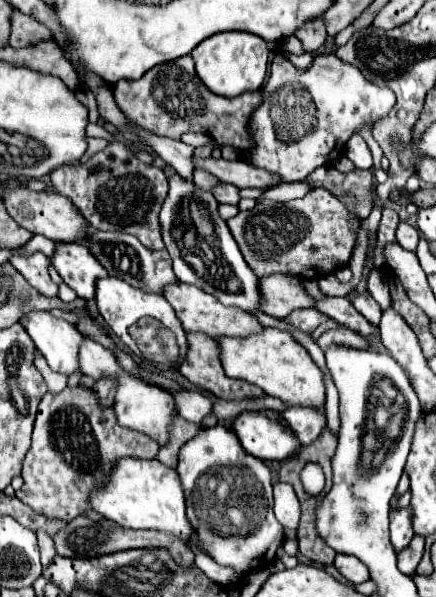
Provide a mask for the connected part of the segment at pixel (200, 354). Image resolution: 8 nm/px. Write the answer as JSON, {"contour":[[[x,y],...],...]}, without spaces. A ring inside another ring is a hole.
{"contour":[[[188,332],[188,354],[178,366],[180,374],[186,376],[194,386],[212,392],[224,400],[238,400],[250,396],[262,396],[264,392],[258,386],[252,386],[244,380],[228,378],[218,360],[218,346],[214,338],[206,338],[206,334]]]}

